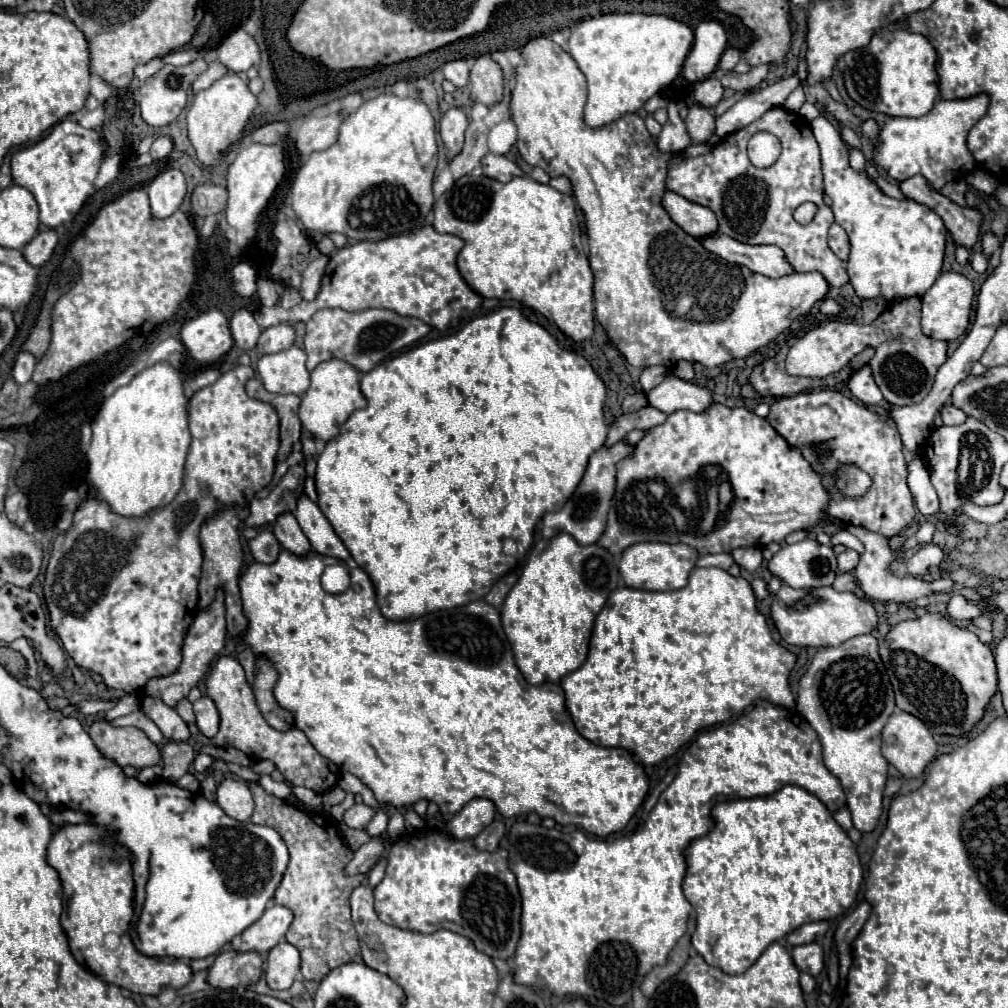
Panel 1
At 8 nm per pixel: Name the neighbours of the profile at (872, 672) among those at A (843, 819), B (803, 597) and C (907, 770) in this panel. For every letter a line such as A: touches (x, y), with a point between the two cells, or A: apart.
A: touches (850, 814)
B: touches (844, 640)
C: touches (881, 737)

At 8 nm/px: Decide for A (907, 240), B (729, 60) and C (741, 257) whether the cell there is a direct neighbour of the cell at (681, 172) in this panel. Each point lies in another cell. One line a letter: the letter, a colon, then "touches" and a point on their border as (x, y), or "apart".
A: touches (819, 156)
B: apart
C: touches (761, 244)

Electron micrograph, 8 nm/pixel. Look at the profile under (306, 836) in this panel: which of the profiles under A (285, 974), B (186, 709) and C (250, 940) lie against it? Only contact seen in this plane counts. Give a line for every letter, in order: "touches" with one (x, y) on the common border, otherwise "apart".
A: touches (299, 954)
B: apart
C: touches (290, 911)

